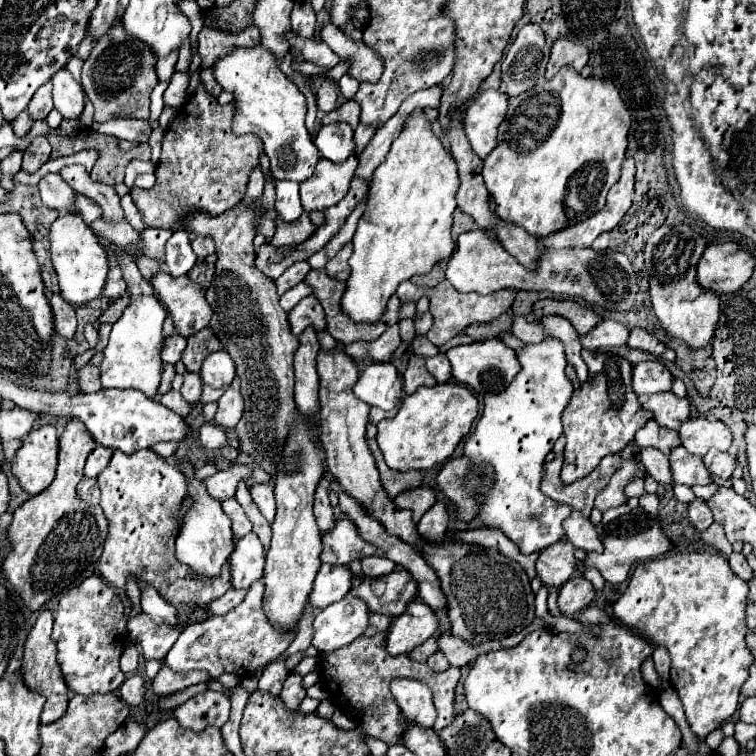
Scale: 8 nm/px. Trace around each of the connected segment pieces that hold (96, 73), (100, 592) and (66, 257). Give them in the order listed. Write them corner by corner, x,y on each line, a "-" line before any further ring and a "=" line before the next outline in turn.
115,23
99,41
83,63
83,91
95,105
95,121
105,123
115,117
133,117
147,119
149,117
149,97
153,87
157,85
153,53
141,41
135,41
125,35
123,25
=
89,577
65,593
55,609
51,639
57,643
57,661
65,675
67,687
81,695
115,691
125,675
119,669
119,657
127,641
123,603
117,593
99,577
=
65,213
57,217
55,223
51,225
49,241
51,241
51,263
59,277
61,297
75,307
101,297
105,281
109,277
109,257
107,251
101,249
97,235
83,221
83,217
77,213

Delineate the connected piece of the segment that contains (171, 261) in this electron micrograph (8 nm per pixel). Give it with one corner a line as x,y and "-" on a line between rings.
175,231
165,247
165,265
173,277
187,275
195,265
197,255
191,249
191,239
187,231

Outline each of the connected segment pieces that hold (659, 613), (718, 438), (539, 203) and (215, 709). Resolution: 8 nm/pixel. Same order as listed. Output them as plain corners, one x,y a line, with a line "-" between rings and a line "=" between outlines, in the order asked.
677,553
639,563
625,593
613,605
621,625
669,651
671,685
685,707
691,731
701,739
737,711
741,685
753,665
753,655
745,645
747,593
747,583
731,571
725,557
=
697,417
683,421
679,429
681,445
691,453
703,457
711,447
727,451
731,447
731,431
719,419
=
571,67
509,99
497,147
483,165
497,215
541,239
601,211
609,187
619,179
629,125
627,107
611,81
581,77
=
205,691
179,705
173,711
173,715
179,721
179,725
203,731
207,725
223,727
229,719
229,709
231,709
229,699
223,693

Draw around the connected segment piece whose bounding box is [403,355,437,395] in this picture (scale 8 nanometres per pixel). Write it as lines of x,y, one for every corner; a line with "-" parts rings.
413,355
413,357
409,359
407,371
403,373
403,389
405,389
407,395
411,395
411,393
415,393
417,387
421,387
421,385
433,387
433,385
437,385
437,381
435,381
435,377
425,369
425,363
423,363
421,355

